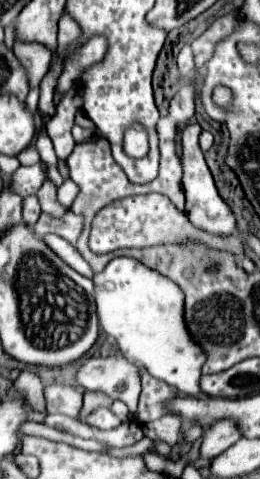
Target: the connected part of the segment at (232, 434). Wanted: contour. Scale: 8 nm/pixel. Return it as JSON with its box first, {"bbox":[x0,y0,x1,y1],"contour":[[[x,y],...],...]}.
{"bbox":[200,419,242,457],"contour":[[[222,419],[212,425],[210,431],[204,433],[202,447],[200,447],[200,457],[216,457],[228,447],[232,447],[238,439],[242,437],[242,431],[234,419]]]}

